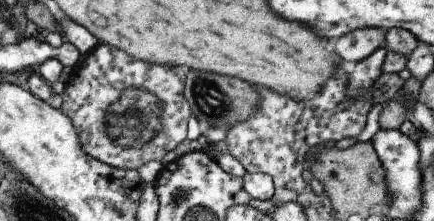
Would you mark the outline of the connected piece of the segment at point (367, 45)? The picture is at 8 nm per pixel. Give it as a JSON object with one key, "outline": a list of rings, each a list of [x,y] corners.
{"outline":[[[364,28],[364,30],[344,34],[336,42],[336,52],[344,60],[360,62],[382,46],[385,46],[385,36],[382,34],[382,30],[380,28]]]}

